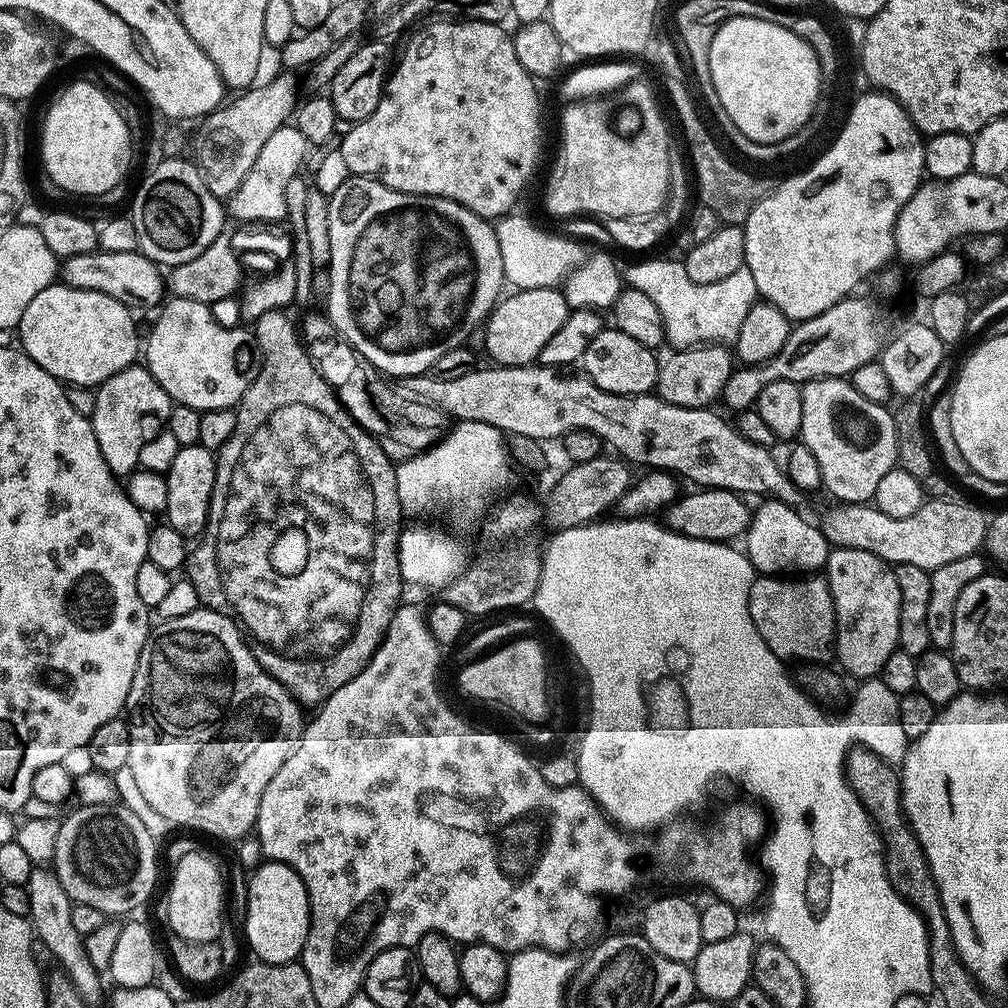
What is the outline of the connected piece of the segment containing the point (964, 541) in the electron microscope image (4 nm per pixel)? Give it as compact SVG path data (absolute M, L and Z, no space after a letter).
M928 498L910 518L890 518L890 514L882 514L868 502L840 502L835 506L818 524L829 545L866 550L893 566L909 564L931 570L946 566L946 562L958 562L958 558L975 556L984 548L984 535L988 532L986 516L967 502L955 504Z

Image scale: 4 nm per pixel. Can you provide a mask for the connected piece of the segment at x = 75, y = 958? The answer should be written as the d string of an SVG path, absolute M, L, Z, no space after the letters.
M48 866L33 867L26 885L30 894L30 914L27 919L36 931L35 939L44 943L44 948L57 960L59 967L67 973L68 977L78 990L78 994L90 1006L96 1006L100 1000L101 969L91 965L90 958L86 958L84 937L78 934L74 921L70 919L73 902L62 890L62 882L58 882L55 871Z

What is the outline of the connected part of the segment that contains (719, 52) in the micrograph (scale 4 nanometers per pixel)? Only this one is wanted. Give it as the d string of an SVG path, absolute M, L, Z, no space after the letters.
M739 16L720 25L714 34L714 42L710 42L709 68L714 88L720 92L720 102L730 113L728 119L736 120L738 130L755 140L776 140L784 137L785 132L792 133L792 128L804 117L811 118L816 100L822 93L822 73L814 50L802 42L798 34L762 18Z

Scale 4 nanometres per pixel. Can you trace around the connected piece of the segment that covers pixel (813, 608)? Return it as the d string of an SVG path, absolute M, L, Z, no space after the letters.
M804 574L799 578L789 578L787 575L766 576L757 575L750 586L748 595L750 618L762 634L766 646L772 653L785 662L802 660L800 662L820 662L824 655L829 655L836 638L836 611L832 595L828 589L828 581L820 574Z

